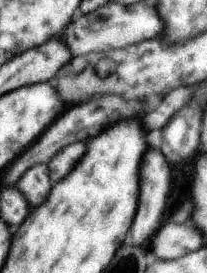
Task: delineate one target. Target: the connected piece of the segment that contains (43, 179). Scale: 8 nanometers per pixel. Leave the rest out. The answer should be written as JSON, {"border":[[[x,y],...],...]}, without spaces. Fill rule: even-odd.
{"border":[[[38,164],[32,166],[22,174],[22,178],[18,180],[16,188],[26,196],[26,200],[36,208],[42,202],[46,202],[52,184],[50,184],[50,176],[48,176],[48,166]]]}

